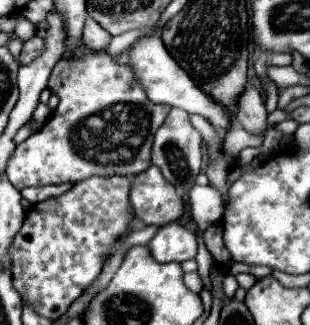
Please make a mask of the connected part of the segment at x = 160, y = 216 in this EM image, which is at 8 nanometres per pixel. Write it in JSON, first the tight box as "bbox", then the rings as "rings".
{"bbox":[130,166,186,226],"rings":[[[150,166],[140,176],[134,176],[130,202],[134,216],[144,224],[154,226],[176,222],[186,210],[186,204],[176,194],[174,186],[154,166]]]}

